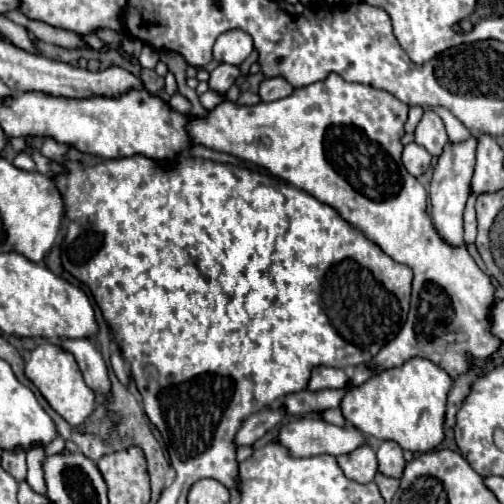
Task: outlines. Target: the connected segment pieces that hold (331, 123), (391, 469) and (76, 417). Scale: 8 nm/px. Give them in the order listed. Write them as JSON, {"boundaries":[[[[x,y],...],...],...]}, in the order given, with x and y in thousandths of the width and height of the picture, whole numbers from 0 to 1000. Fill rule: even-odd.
{"boundaries":[[[[655,145],[643,161],[583,177],[579,188],[556,200],[512,204],[504,212],[472,212],[460,200],[444,200],[421,216],[413,232],[385,236],[373,248],[373,264],[389,284],[524,331],[540,347],[663,411],[683,438],[710,450],[734,478],[754,486],[766,506],[810,526],[821,538],[810,633],[798,657],[738,712],[738,724],[758,736],[790,728],[817,708],[845,708],[905,752],[933,732],[956,732],[968,712],[992,696],[992,673],[972,657],[972,617],[984,601],[980,565],[944,526],[925,486],[901,490],[869,466],[845,419],[849,383],[833,359],[806,339],[794,315],[794,276],[802,272],[806,236],[810,208],[782,188],[730,169],[690,165],[671,145]]],[[[758,875],[750,895],[746,895],[746,911],[750,911],[750,935],[766,946],[782,946],[794,950],[798,935],[802,935],[802,907],[798,907],[798,891],[790,879],[782,875]]],[[[95,673],[75,677],[71,692],[60,700],[60,712],[52,720],[52,748],[75,768],[75,776],[95,796],[95,804],[119,827],[127,827],[139,843],[147,843],[147,847],[163,843],[187,819],[187,808],[190,808],[187,776],[179,768],[171,768],[151,712],[139,700],[123,696],[111,681],[103,681]]]]}

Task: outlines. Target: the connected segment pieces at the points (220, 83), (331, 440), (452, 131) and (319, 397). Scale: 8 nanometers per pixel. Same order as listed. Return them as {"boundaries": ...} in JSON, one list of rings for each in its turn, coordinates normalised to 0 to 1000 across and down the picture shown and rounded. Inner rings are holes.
{"boundaries":[[[[437,125],[421,145],[417,145],[417,177],[433,181],[433,185],[448,185],[452,173],[472,157],[476,149],[476,133],[452,129],[452,125]]],[[[587,827],[571,835],[556,859],[552,875],[575,891],[587,907],[615,903],[687,903],[710,887],[730,883],[730,867],[698,843],[659,843],[627,827]]],[[[857,212],[857,216],[877,232],[881,248],[885,248],[885,260],[889,260],[889,272],[893,272],[901,284],[925,280],[929,272],[944,268],[944,264],[933,264],[925,252],[917,252],[917,244],[909,244],[909,236],[905,236],[893,220],[885,220],[881,212]]],[[[603,772],[603,776],[591,776],[591,780],[567,784],[560,804],[567,808],[571,823],[607,823],[607,819],[671,808],[683,780],[687,780],[683,772],[643,772],[643,776],[631,776],[631,780]]]]}

